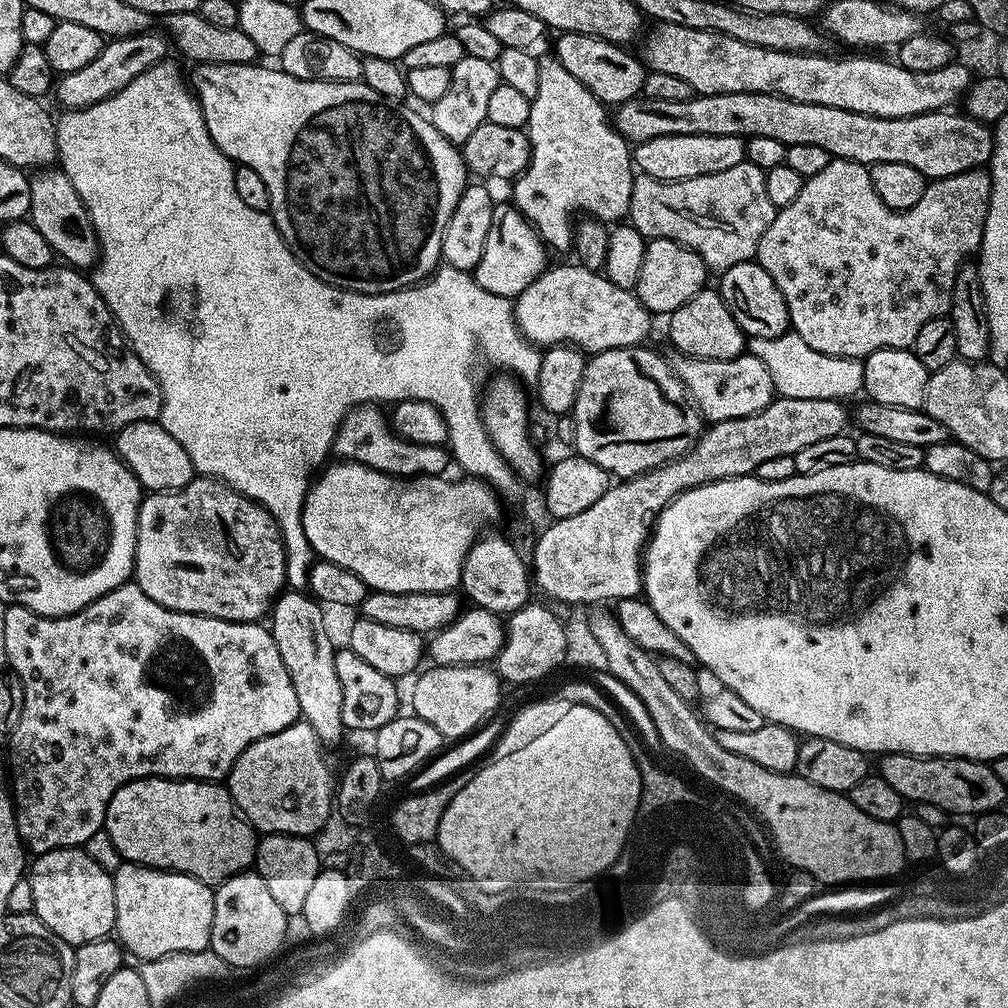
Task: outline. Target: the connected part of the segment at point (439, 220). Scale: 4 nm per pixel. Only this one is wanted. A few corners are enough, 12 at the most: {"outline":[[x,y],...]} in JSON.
{"outline":[[201,64],[303,268],[427,280],[461,149],[363,82]]}

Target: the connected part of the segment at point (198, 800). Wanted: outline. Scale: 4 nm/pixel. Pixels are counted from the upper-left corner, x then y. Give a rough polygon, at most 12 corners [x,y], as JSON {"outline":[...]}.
{"outline":[[131,780],[104,828],[125,861],[219,882],[253,863],[223,783]]}

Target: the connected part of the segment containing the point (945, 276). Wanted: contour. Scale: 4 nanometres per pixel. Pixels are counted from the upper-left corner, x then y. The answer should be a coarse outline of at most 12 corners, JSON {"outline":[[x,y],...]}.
{"outline":[[833,158],[755,259],[812,350],[911,349],[980,251],[991,175],[895,212]]}

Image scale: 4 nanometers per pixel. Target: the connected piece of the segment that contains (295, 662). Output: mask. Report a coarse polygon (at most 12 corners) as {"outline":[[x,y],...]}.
{"outline":[[298,590],[270,631],[303,721],[341,740],[342,684],[323,607]]}

